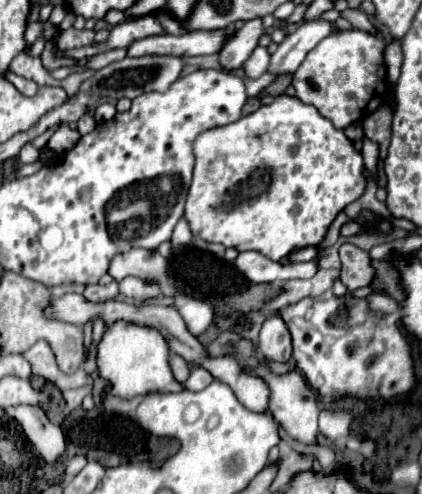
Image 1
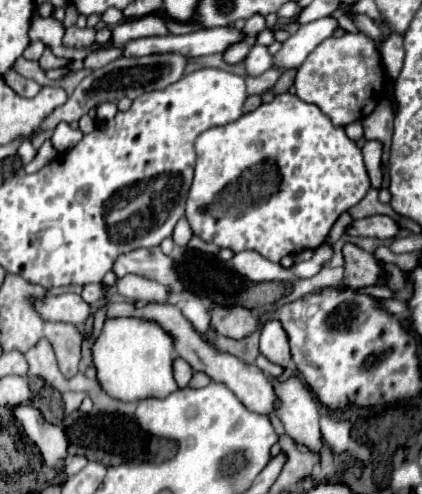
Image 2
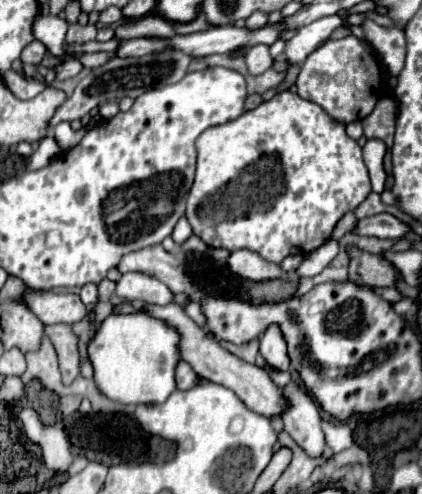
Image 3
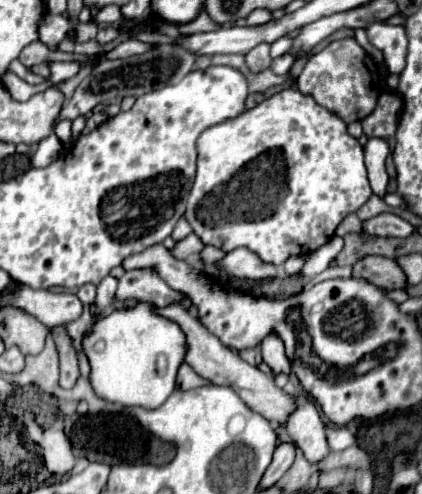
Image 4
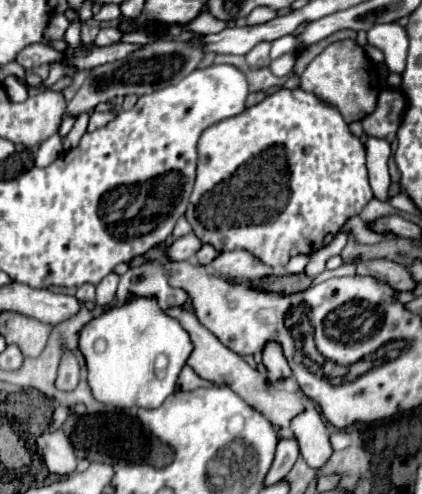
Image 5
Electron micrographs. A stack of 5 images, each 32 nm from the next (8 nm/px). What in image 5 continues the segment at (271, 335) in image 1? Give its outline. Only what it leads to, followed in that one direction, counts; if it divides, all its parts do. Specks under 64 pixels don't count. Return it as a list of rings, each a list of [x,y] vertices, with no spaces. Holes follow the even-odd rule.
[[[274,340],[266,342],[262,354],[264,354],[264,364],[268,368],[270,382],[278,382],[278,378],[290,378],[292,372],[290,372],[286,356],[282,352],[282,346],[278,342],[274,342]]]

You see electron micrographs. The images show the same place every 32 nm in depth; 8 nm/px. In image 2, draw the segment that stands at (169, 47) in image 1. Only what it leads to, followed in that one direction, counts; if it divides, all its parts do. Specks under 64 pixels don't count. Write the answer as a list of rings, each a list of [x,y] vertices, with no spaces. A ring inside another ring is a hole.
[[[210,28],[210,30],[196,30],[184,36],[150,36],[138,38],[124,46],[124,56],[146,56],[146,54],[160,54],[160,52],[180,52],[182,56],[196,58],[208,54],[220,54],[230,44],[240,40],[240,30],[236,28]]]

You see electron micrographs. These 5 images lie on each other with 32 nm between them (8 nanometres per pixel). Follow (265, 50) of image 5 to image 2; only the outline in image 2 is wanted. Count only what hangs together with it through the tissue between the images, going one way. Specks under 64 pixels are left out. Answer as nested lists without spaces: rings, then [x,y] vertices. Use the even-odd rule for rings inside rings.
[[[256,44],[256,46],[250,50],[248,58],[244,60],[244,66],[246,66],[248,76],[260,76],[260,74],[264,74],[264,72],[272,66],[272,56],[270,56],[268,48]]]

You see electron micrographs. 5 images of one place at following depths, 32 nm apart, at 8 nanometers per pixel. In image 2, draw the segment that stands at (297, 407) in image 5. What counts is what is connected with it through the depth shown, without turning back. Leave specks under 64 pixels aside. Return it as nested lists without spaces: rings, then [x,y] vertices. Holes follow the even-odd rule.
[[[108,302],[106,304],[106,318],[116,318],[116,316],[140,316],[142,320],[156,320],[156,324],[160,324],[164,328],[164,332],[168,332],[174,338],[174,350],[180,358],[184,358],[194,370],[202,370],[206,372],[214,382],[222,382],[226,384],[240,400],[246,408],[258,412],[258,414],[268,414],[272,412],[274,406],[274,388],[272,382],[268,380],[268,376],[254,364],[246,364],[240,358],[232,356],[232,354],[218,354],[212,344],[204,342],[202,336],[192,328],[192,324],[182,316],[182,312],[176,306],[170,304],[146,304],[146,306],[134,306],[128,302]]]

